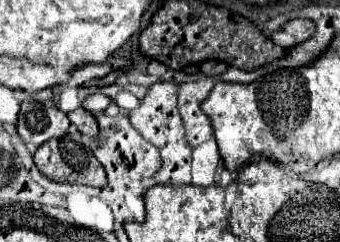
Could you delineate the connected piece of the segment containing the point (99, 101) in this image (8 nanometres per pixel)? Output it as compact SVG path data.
M96 93L96 95L88 95L88 97L82 101L82 105L84 105L90 113L102 113L102 111L110 105L110 99L108 99L106 95Z

